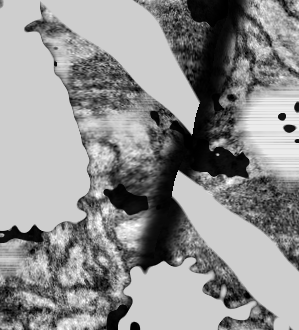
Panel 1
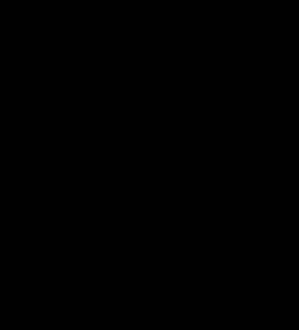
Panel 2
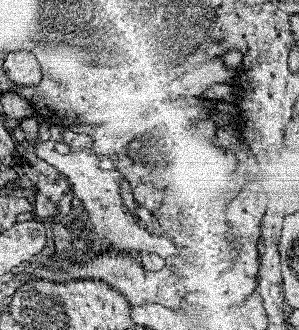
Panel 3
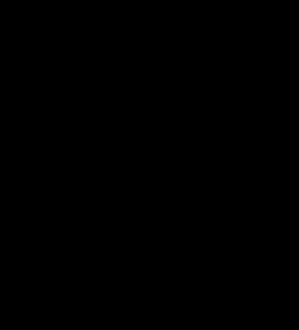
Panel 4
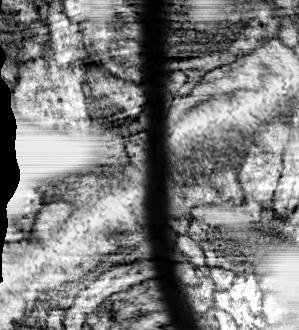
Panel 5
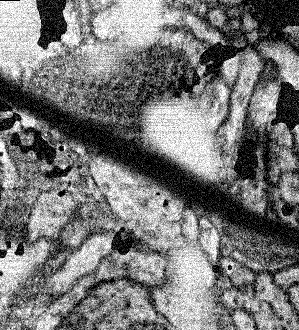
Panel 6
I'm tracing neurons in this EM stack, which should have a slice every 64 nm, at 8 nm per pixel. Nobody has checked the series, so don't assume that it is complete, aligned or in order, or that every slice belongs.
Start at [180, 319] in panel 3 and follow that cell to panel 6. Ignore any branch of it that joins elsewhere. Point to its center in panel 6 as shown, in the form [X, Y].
[178, 301]

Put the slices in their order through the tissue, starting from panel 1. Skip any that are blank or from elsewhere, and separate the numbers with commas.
1, 6, 5, 3

